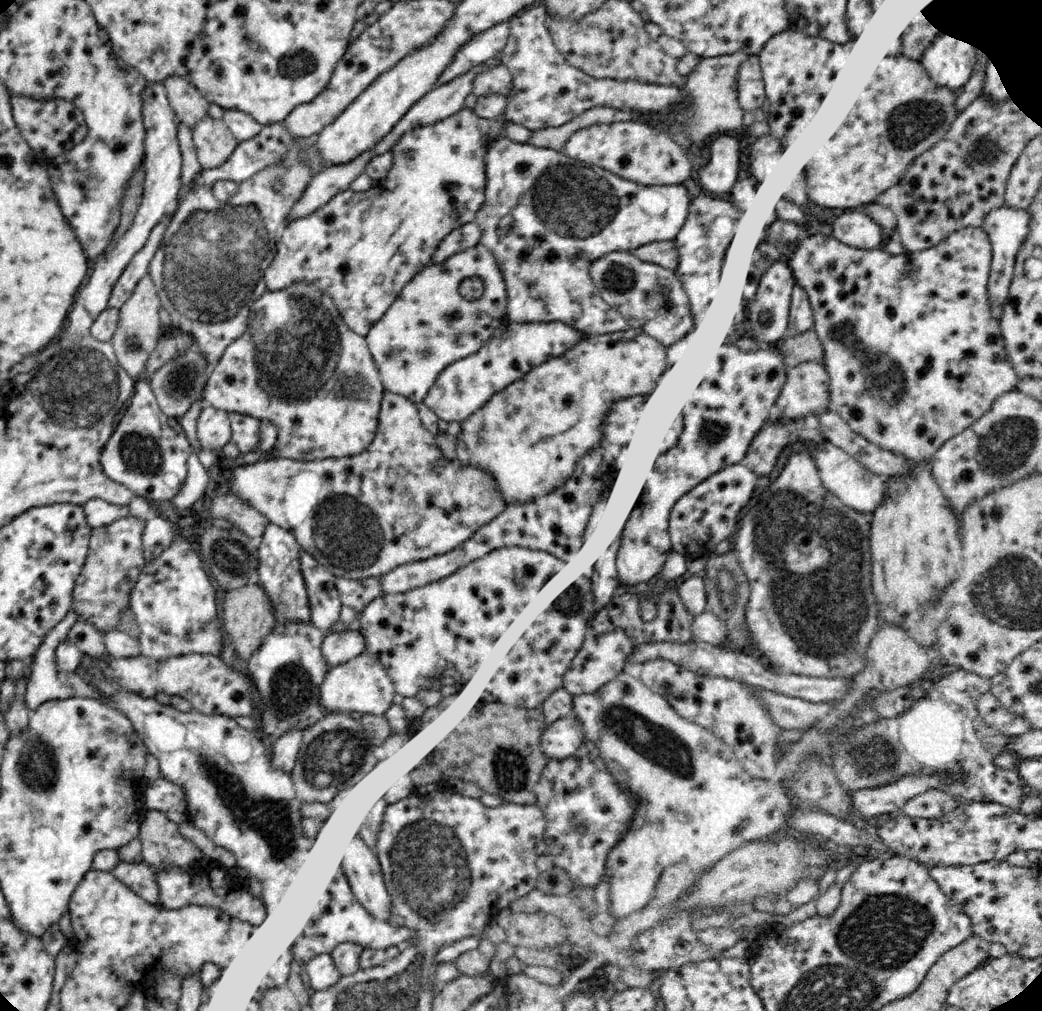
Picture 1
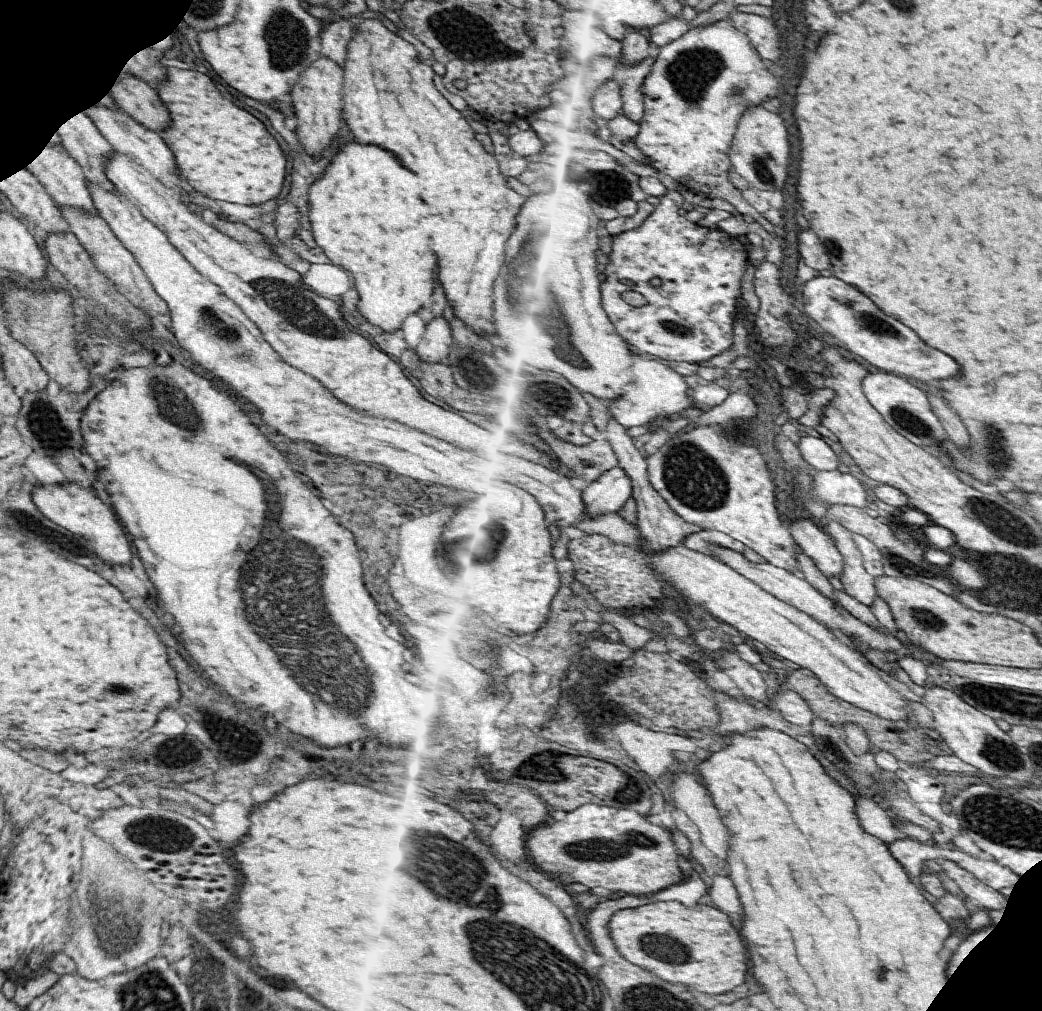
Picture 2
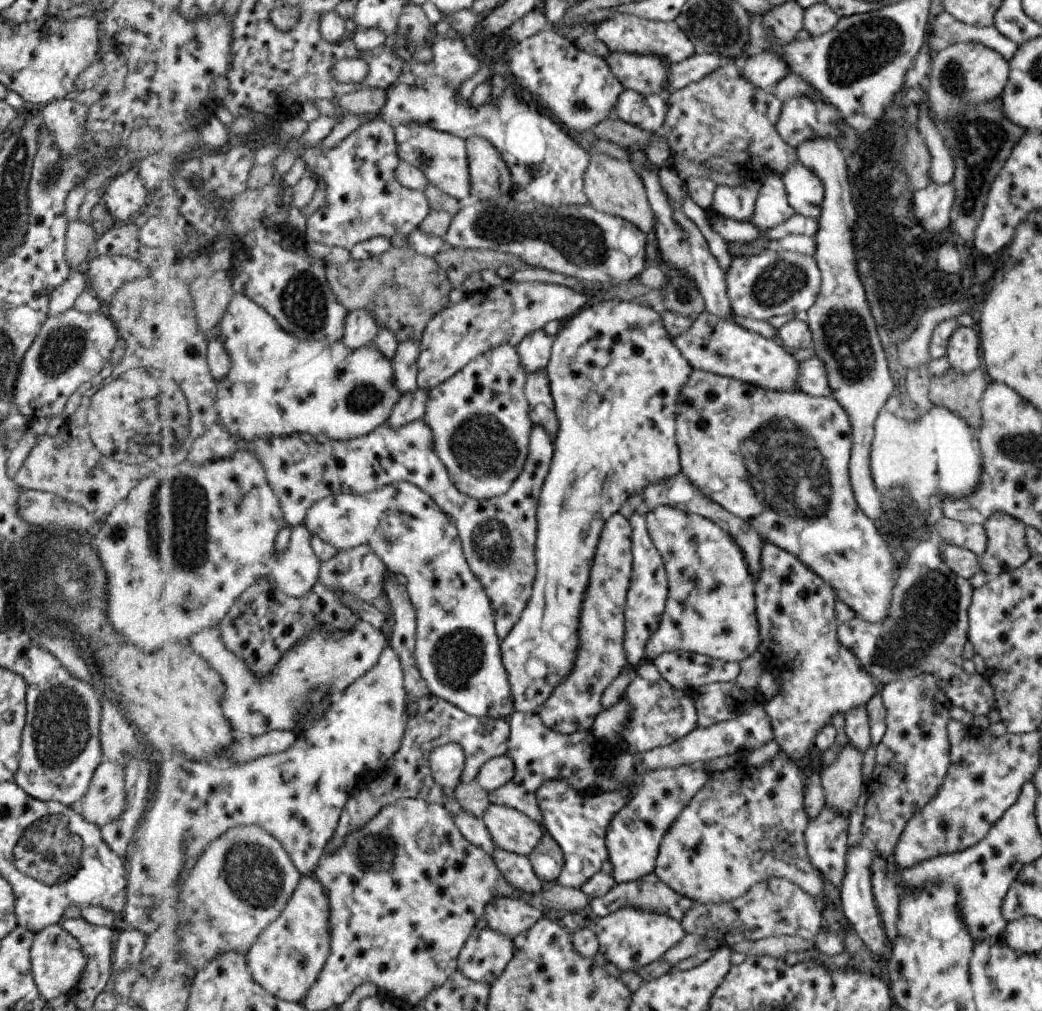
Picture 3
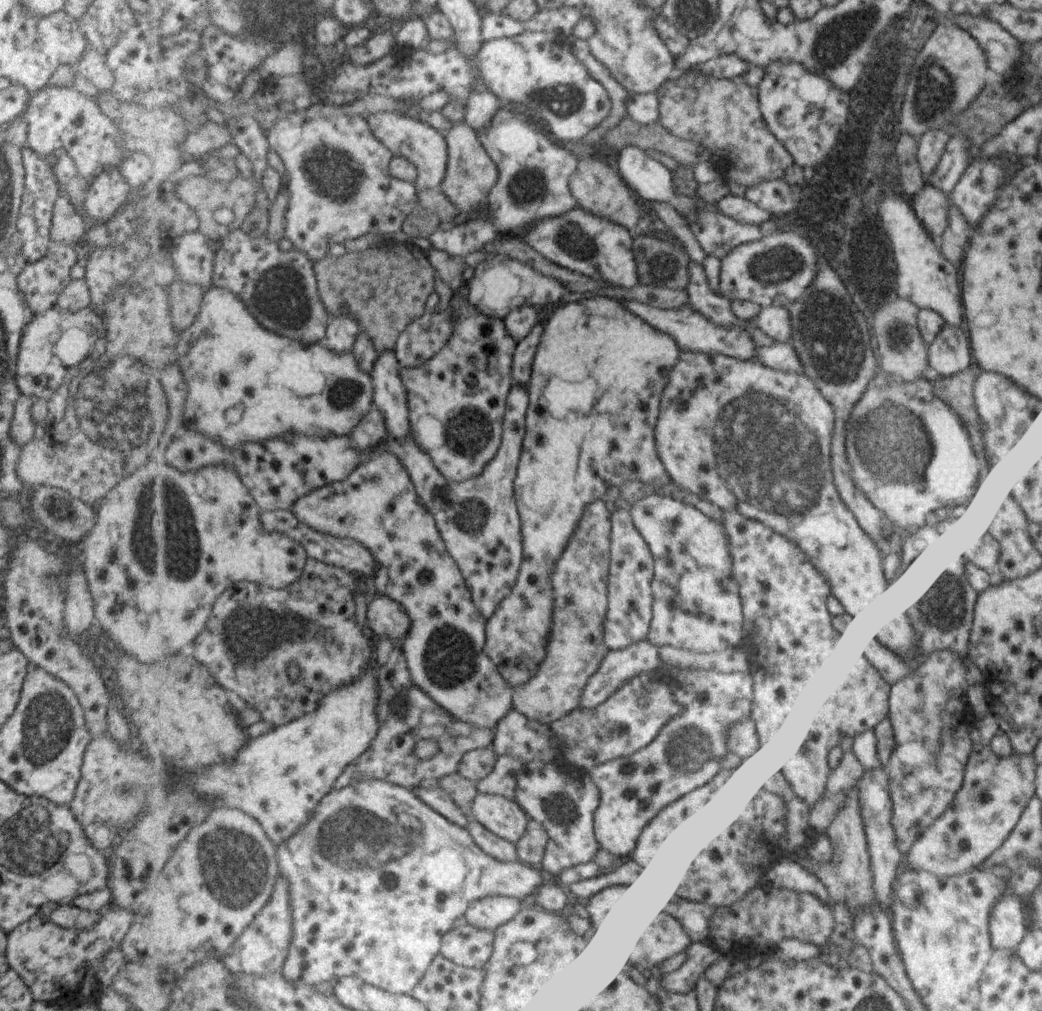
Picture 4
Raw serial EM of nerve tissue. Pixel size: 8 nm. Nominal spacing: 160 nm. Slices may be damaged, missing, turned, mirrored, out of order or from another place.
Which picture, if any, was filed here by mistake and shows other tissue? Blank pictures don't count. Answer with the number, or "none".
2

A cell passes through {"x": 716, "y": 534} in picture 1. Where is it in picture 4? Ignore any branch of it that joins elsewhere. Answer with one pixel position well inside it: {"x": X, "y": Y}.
{"x": 386, "y": 617}

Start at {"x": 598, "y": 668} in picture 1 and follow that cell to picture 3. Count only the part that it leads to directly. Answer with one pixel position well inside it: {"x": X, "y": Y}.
{"x": 460, "y": 654}

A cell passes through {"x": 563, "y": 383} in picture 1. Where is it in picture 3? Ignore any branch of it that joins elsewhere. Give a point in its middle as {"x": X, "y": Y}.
{"x": 575, "y": 705}

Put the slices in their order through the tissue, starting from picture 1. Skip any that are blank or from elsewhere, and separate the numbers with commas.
1, 4, 3

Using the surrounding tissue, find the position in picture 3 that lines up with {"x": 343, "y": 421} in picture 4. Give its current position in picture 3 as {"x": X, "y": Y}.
{"x": 354, "y": 430}

